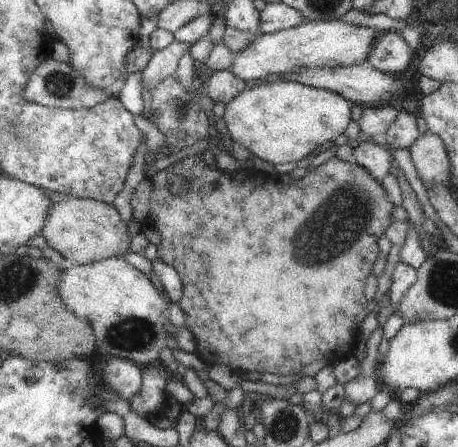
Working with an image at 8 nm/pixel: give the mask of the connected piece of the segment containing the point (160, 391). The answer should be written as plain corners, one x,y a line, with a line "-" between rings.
160,363
142,365
142,386
140,386
140,392
134,394
129,400
130,408
134,414
139,414
142,418
151,420
154,417
160,417
174,412
175,406
171,402
168,392
165,390
167,383
166,376
164,375
167,371

